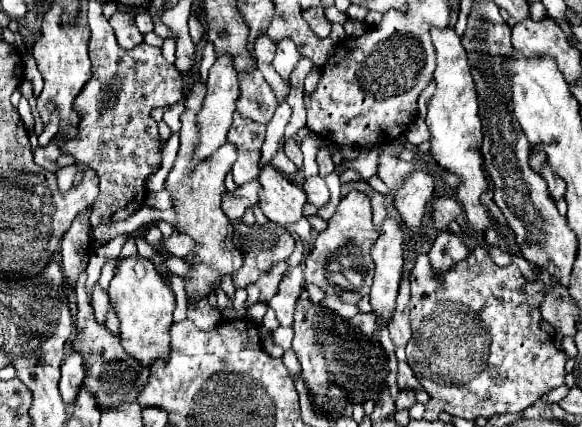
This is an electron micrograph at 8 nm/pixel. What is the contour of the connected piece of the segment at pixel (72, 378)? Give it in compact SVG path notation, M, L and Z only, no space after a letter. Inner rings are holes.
M73 352L61 368L61 382L59 382L59 390L61 390L61 398L65 402L65 406L73 406L77 400L77 394L81 390L81 382L85 378L83 372L83 356Z

